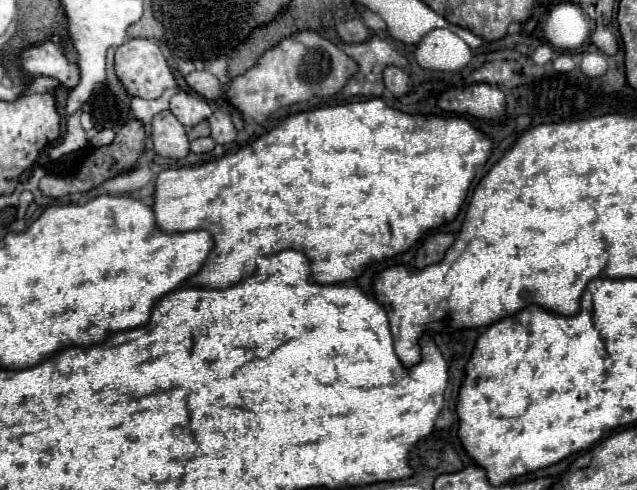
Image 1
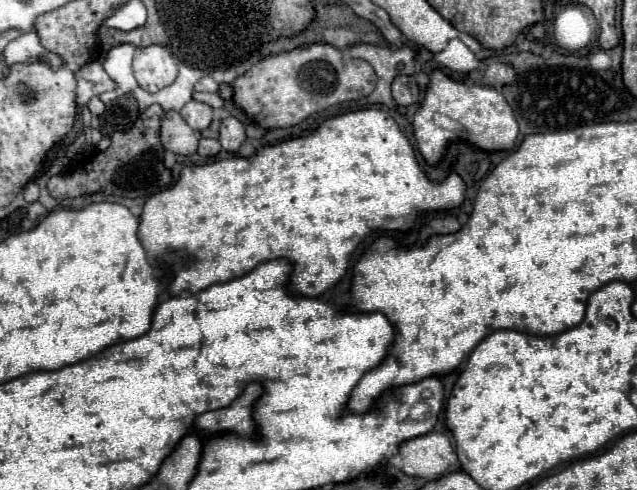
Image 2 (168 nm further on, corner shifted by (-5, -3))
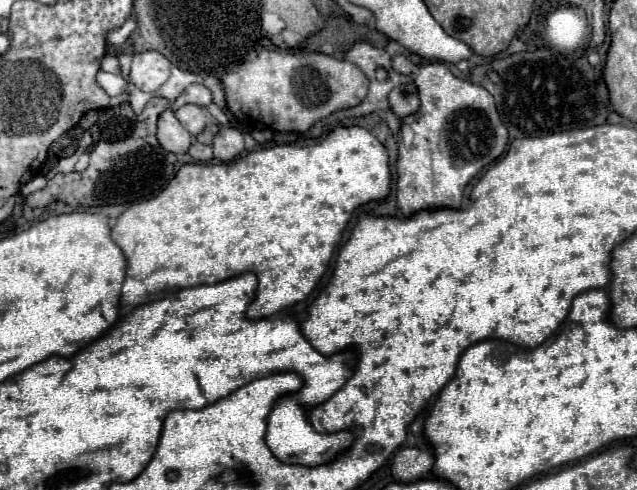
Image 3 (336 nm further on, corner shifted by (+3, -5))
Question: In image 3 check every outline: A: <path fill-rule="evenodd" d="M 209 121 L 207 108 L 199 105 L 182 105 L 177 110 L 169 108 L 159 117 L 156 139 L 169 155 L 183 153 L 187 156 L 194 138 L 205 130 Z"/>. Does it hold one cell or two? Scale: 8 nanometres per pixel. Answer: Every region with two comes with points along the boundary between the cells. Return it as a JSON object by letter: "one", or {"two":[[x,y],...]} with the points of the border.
{"A":{"two":[[174,110],[173,112],[177,120],[194,137]]}}

